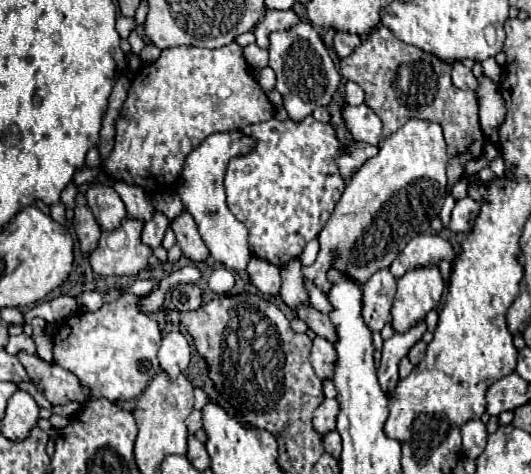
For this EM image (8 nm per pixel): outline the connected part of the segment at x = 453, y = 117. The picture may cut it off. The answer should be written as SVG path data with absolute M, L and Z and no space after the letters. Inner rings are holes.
M379 25L371 31L371 35L367 35L367 39L355 49L353 55L341 59L341 75L347 81L355 81L363 89L365 105L373 109L383 121L383 139L393 135L409 119L421 119L441 125L449 153L447 191L463 177L465 163L481 157L485 135L479 127L477 91L455 89L455 85L451 83L451 67L435 55L399 41L387 27ZM403 63L405 81L395 81L397 69Z

